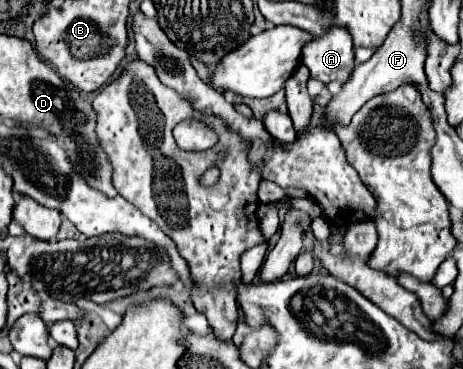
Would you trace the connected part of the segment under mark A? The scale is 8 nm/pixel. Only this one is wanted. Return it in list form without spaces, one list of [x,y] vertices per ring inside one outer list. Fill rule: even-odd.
[[[328,28],[322,36],[304,44],[302,64],[308,66],[312,78],[324,84],[332,80],[346,82],[354,68],[352,36],[348,36],[346,28]]]

